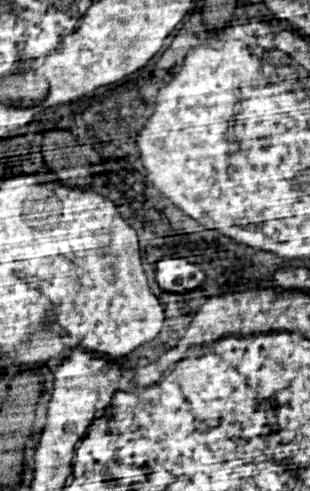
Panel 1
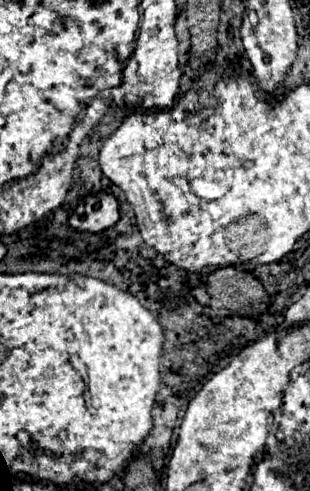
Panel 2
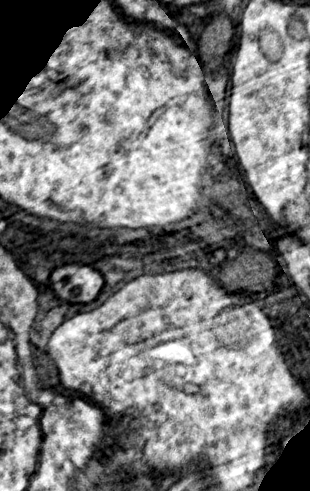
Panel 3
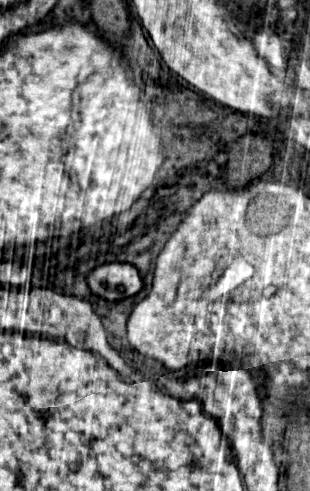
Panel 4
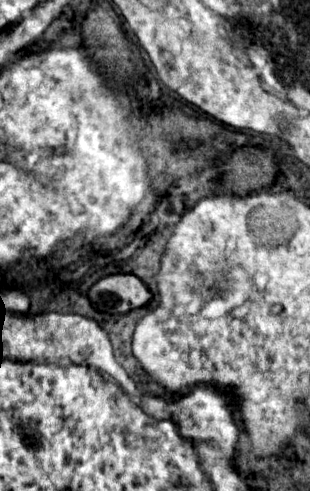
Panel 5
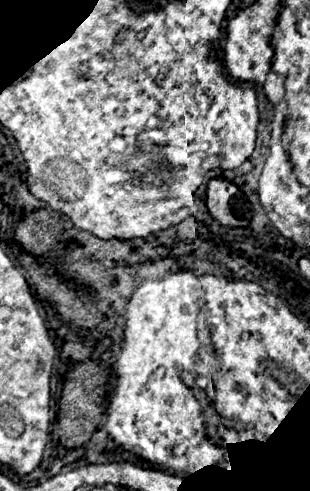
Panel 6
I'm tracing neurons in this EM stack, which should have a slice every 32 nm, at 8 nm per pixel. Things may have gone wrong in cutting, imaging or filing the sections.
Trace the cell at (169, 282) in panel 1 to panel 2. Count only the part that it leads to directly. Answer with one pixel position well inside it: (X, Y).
(93, 212)

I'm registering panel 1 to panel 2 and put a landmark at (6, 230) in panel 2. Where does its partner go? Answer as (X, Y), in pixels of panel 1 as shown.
(267, 293)

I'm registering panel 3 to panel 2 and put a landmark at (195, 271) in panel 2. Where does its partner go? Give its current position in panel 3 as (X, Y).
(202, 276)

